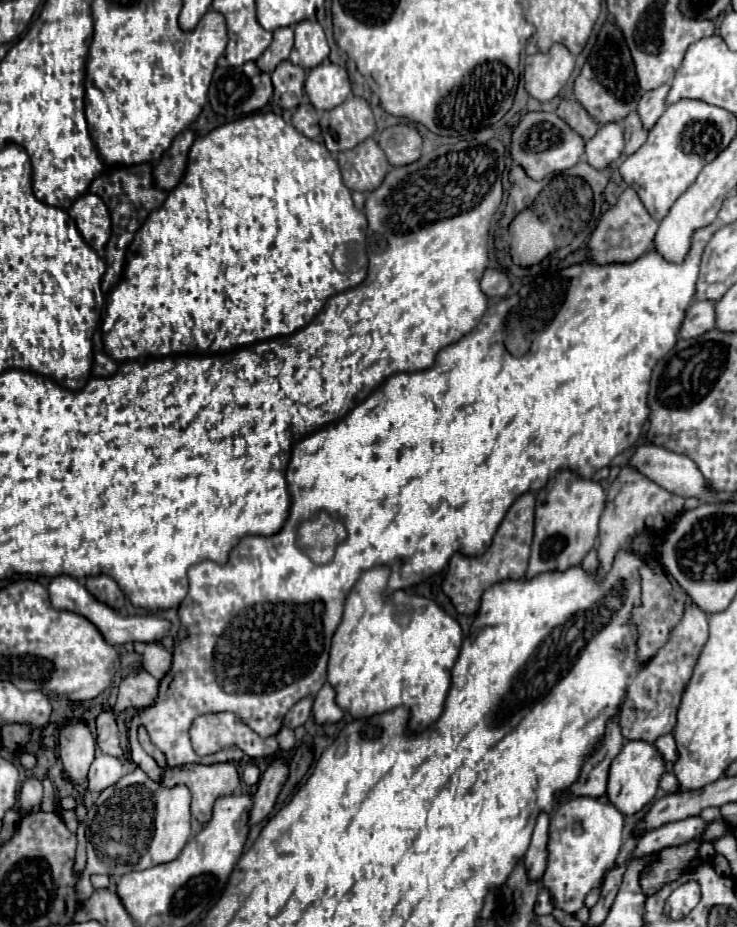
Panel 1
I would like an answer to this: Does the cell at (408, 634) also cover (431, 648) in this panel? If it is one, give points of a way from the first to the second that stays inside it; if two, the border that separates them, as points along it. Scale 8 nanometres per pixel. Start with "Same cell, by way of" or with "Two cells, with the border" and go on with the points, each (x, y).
Same cell, by way of (418, 641)

